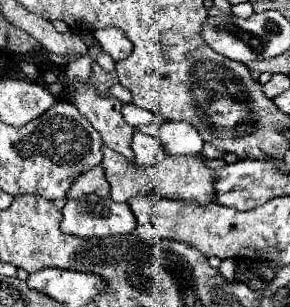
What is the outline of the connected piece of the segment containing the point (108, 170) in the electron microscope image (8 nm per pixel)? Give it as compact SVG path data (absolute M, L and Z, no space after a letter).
M103 148L103 170L107 182L111 184L111 198L115 202L129 202L133 196L147 196L147 194L161 194L185 202L209 204L215 202L215 176L213 170L203 164L199 156L165 156L157 166L145 168L129 162L121 154L113 152L111 148Z

